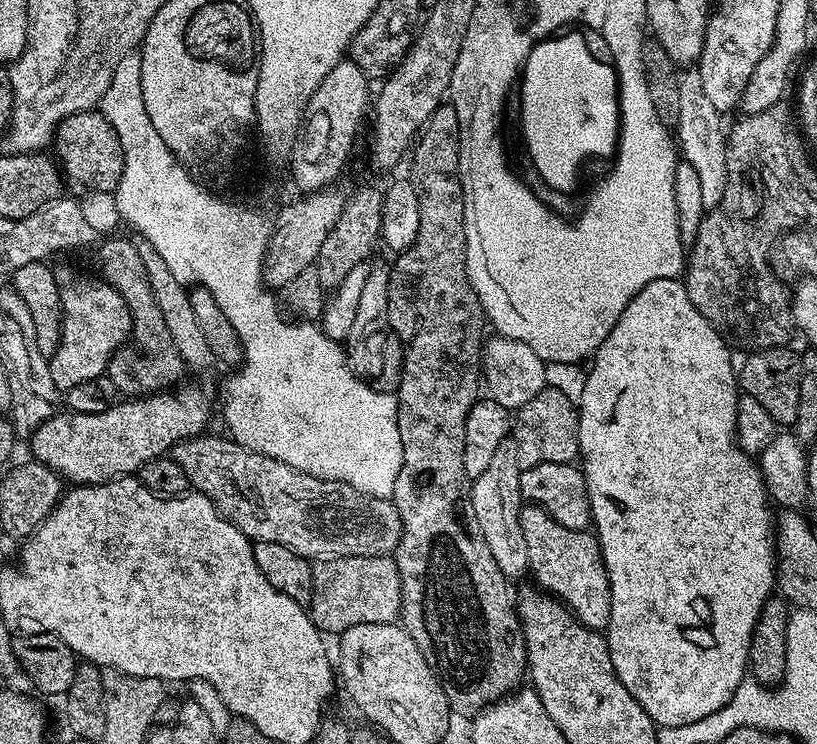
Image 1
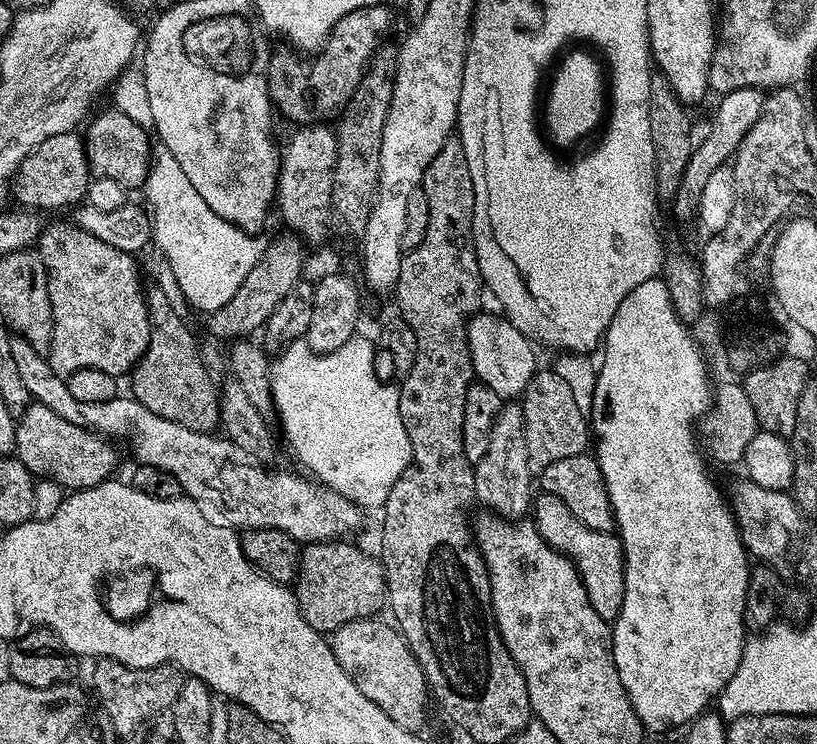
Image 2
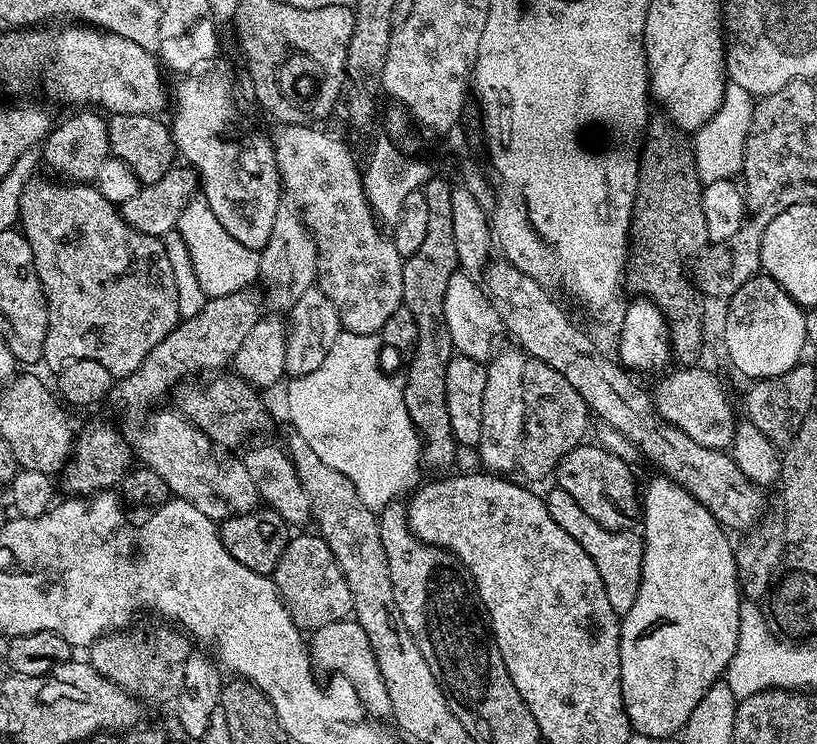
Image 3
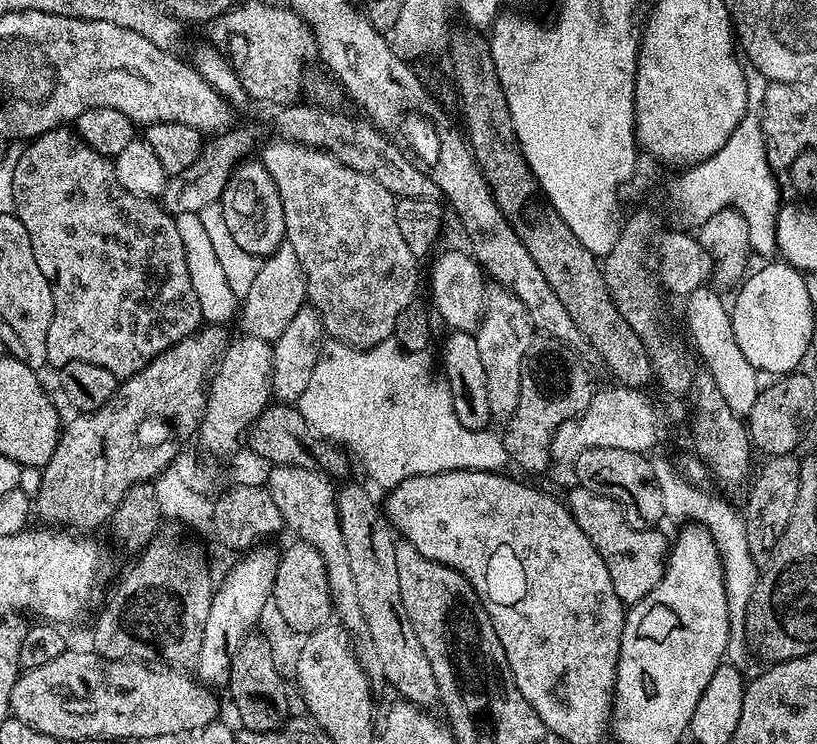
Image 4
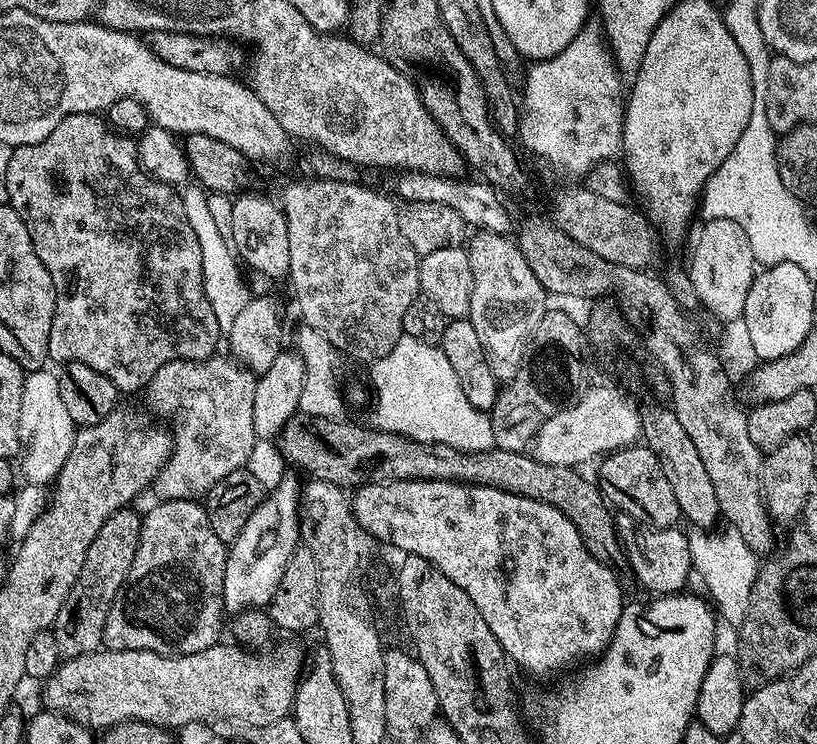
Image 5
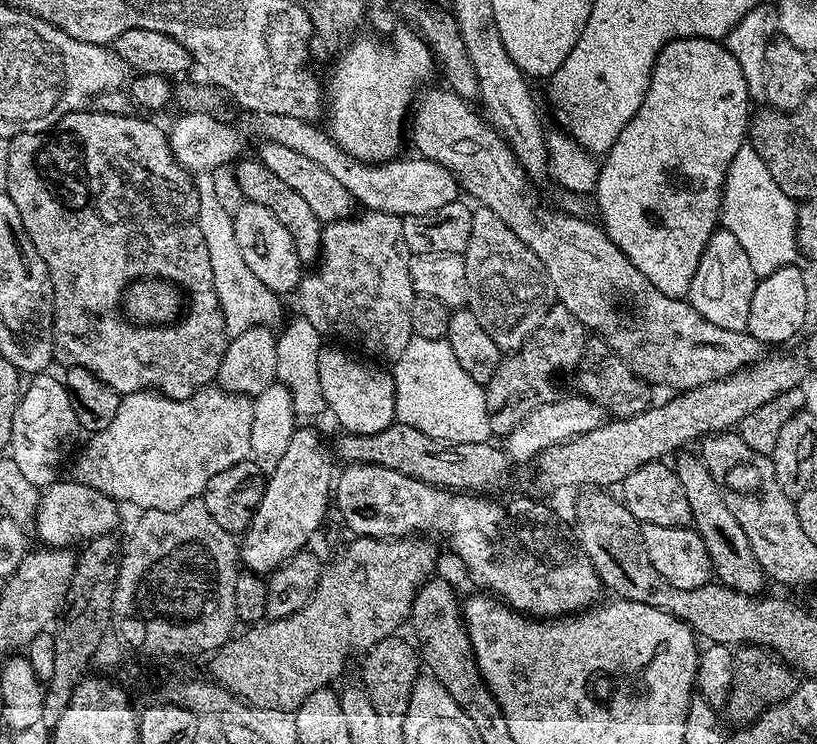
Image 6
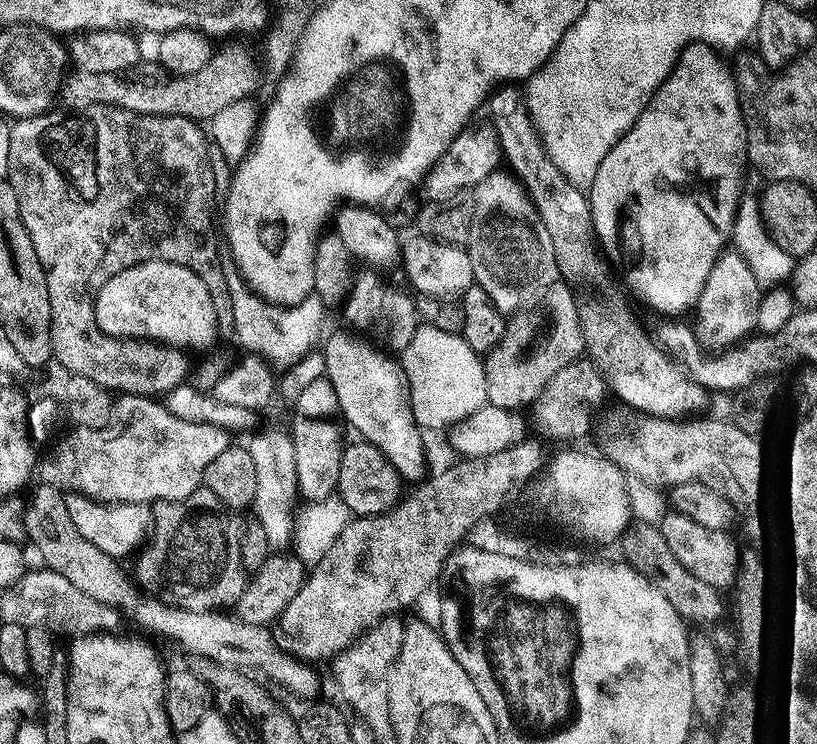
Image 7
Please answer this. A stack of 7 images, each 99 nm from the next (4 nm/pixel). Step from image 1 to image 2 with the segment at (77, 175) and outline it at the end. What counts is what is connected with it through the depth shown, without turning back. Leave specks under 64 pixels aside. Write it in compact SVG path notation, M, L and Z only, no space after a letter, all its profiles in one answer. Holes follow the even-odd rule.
M109 110L101 116L93 115L87 125L88 132L83 133L84 149L88 155L88 167L93 177L105 176L118 182L125 190L143 189L144 180L148 177L148 166L154 155L154 144L148 141L149 133L126 114Z

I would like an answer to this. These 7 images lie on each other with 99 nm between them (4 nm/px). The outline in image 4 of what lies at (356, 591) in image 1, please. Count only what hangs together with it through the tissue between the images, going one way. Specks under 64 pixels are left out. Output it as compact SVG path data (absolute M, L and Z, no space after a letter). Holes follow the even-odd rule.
M292 542L288 549L280 552L278 570L274 574L274 586L272 587L271 603L275 615L281 621L285 621L299 634L307 634L314 630L325 627L329 623L328 619L333 619L334 605L330 586L328 585L328 571L322 562L322 554L314 550L314 546L303 542Z

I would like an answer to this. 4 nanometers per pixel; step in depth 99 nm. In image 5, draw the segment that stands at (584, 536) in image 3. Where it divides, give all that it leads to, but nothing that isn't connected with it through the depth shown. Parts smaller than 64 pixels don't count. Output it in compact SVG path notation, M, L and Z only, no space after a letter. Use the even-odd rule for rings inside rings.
M623 514L617 515L615 517L614 523L616 525L616 535L619 536L620 538L620 546L622 549L623 559L626 561L626 564L628 560L629 566L632 567L633 574L636 575L637 582L640 583L641 586L644 587L646 591L652 592L648 594L676 594L676 593L679 593L681 589L683 589L680 587L682 587L683 584L687 582L688 575L692 576L694 572L692 562L691 562L690 546L688 545L687 535L685 535L683 531L680 533L678 530L679 527L676 527L676 526L673 526L670 528L645 528L643 524L637 524L634 517L626 516Z

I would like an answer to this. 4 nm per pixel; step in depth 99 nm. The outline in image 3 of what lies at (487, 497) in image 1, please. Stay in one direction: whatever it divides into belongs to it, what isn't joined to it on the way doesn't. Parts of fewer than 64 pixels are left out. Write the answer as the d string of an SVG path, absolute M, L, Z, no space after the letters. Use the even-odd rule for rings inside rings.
M517 347L497 351L487 367L485 397L482 398L482 433L476 447L479 463L492 474L508 474L519 465L524 434L525 418L525 366L527 357Z

